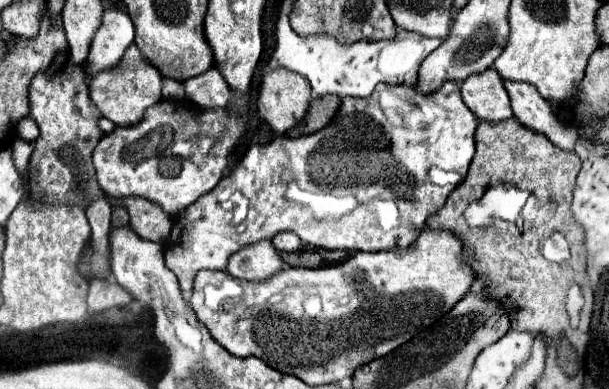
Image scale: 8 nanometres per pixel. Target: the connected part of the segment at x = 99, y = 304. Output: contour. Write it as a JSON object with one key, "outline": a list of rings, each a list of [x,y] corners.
{"outline":[[[102,279],[90,281],[86,303],[92,313],[100,313],[110,307],[124,307],[130,301],[132,301],[132,297],[128,297],[128,293],[124,289],[120,289],[116,283],[102,281]]]}

